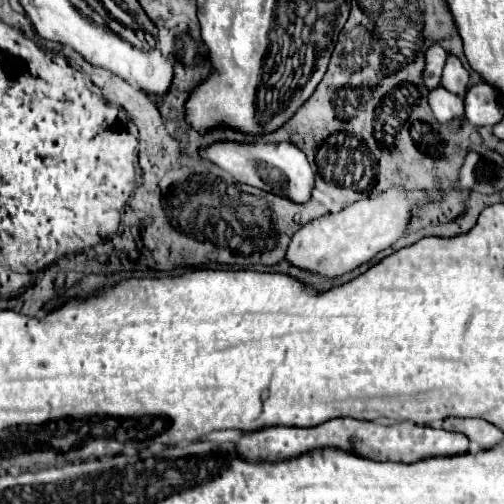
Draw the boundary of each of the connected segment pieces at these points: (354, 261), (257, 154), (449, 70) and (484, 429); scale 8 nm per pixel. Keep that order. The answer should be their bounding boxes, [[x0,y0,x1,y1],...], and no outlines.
[[287,183,445,277],[199,139,313,203],[441,53,469,99],[443,417,503,447]]

